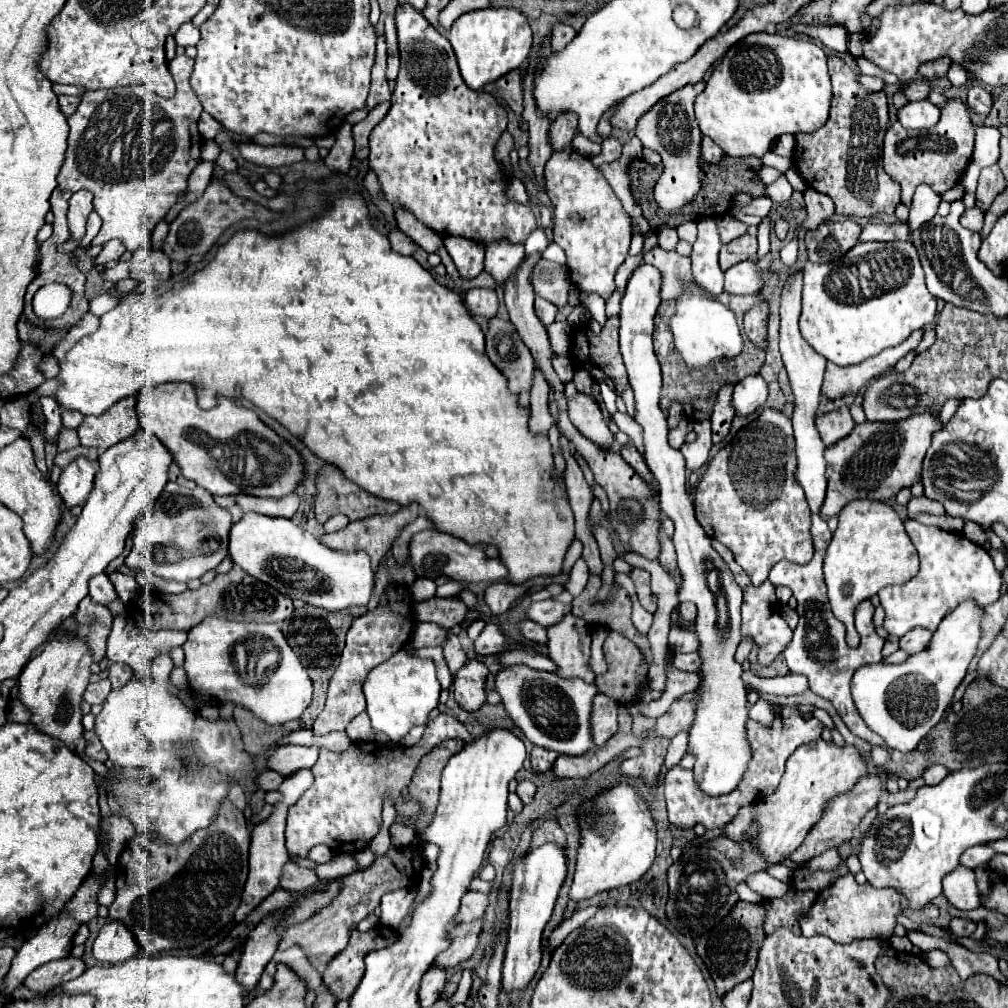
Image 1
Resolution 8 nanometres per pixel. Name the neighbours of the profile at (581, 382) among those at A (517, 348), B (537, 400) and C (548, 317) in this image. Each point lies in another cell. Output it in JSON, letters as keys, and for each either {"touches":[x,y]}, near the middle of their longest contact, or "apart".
{"A":"apart","B":"apart","C":"apart"}

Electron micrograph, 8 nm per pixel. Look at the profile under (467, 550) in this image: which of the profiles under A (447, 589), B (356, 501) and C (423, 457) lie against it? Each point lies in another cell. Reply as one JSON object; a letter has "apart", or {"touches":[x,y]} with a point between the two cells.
{"A":{"touches":[459,580]},"B":"apart","C":{"touches":[459,537]}}

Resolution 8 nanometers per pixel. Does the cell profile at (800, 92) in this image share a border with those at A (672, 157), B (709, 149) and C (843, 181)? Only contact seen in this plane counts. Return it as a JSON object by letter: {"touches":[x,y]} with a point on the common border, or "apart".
{"A":{"touches":[694,110]},"B":{"touches":[715,143]},"C":{"touches":[830,99]}}

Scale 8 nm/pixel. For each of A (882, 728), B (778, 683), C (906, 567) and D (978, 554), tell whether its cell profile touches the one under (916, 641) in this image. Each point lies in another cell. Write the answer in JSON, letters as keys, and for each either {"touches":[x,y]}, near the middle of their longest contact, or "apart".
{"A":{"touches":[926,647]},"B":"apart","C":"apart","D":{"touches":[916,627]}}

